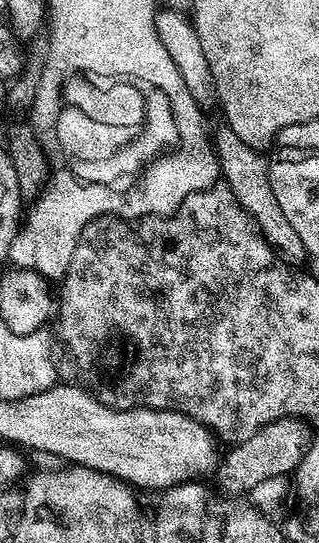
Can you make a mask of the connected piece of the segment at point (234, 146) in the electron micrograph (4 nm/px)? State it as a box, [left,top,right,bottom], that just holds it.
[213,128,298,252]

